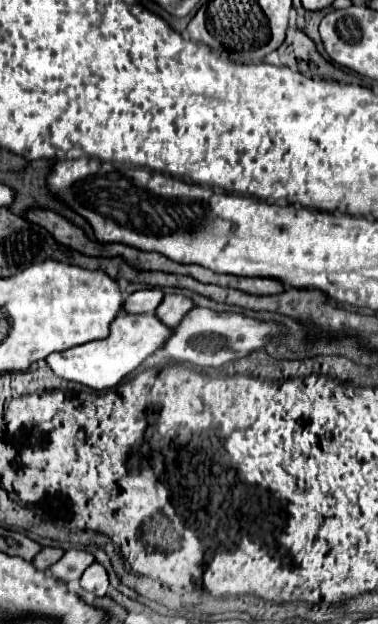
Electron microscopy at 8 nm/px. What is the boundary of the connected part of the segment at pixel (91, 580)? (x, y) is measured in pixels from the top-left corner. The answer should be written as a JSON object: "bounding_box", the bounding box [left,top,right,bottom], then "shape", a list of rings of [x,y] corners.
{"bounding_box":[81,561,109,597],"shape":[[[95,561],[93,565],[89,565],[85,569],[85,573],[81,577],[81,589],[95,597],[105,597],[105,593],[109,589],[109,575],[101,563]]]}

